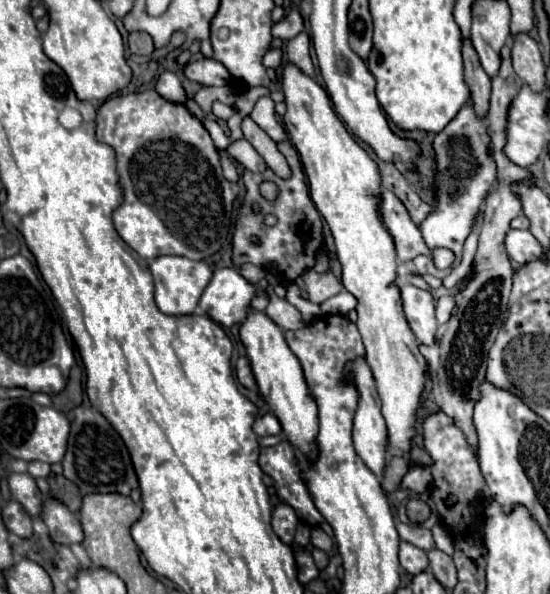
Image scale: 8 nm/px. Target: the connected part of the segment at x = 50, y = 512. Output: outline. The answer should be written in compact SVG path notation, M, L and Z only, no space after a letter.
M55 500L45 502L43 522L49 528L49 536L53 542L65 544L65 546L83 542L83 530L79 520L61 502L55 502Z

